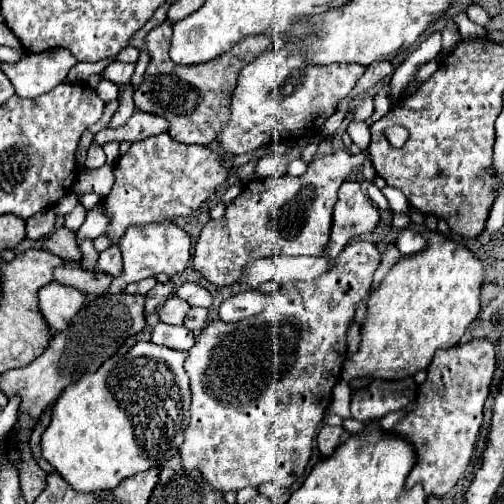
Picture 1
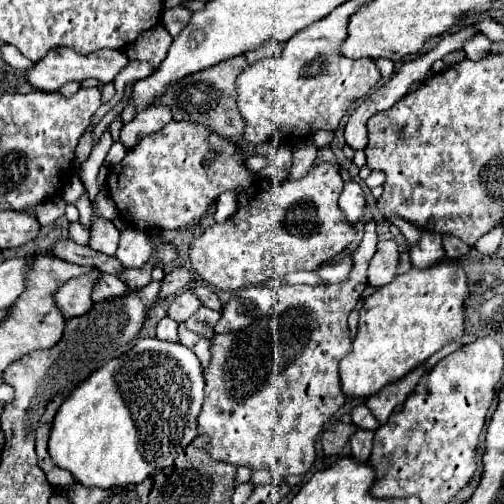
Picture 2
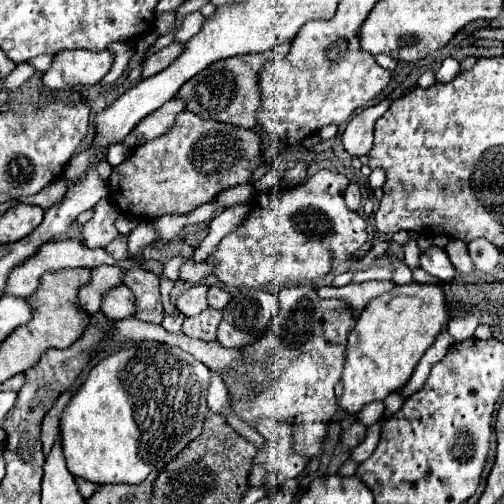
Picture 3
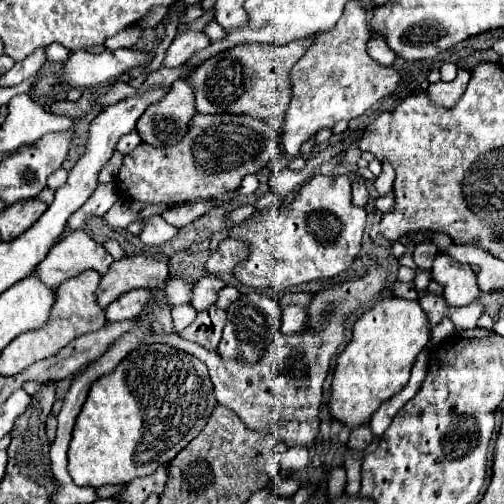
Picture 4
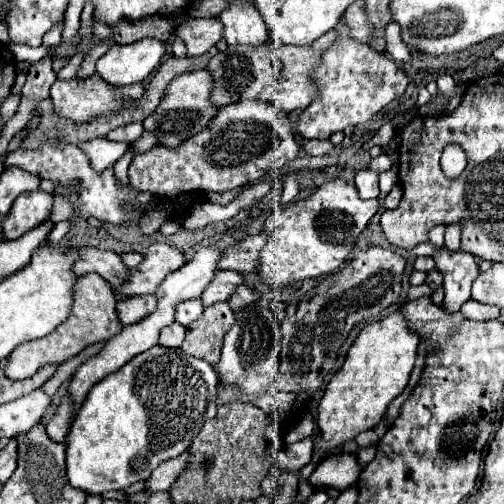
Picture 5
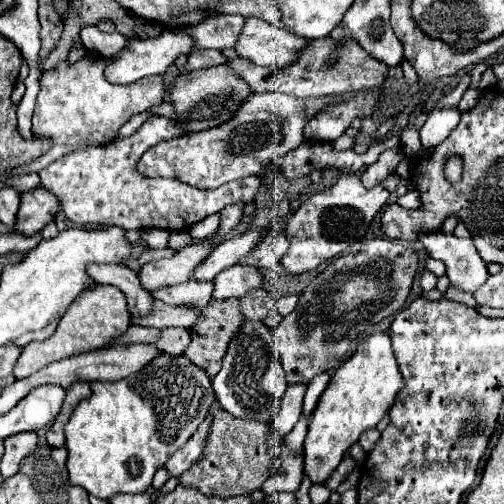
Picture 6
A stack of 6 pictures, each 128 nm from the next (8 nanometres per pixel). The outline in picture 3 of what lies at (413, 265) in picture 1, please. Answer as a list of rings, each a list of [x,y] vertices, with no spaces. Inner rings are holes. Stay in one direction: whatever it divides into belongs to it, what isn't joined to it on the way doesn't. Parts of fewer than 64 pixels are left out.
[[[412,282],[394,286],[390,292],[372,298],[348,336],[344,372],[336,384],[338,404],[348,414],[356,414],[362,406],[398,392],[408,382],[422,354],[434,344],[448,320],[446,290],[442,284]]]

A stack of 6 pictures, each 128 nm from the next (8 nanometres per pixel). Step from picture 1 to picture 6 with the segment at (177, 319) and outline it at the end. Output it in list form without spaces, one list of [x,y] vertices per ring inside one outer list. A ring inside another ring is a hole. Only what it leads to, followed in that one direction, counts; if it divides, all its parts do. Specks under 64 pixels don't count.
[[[230,266],[228,270],[222,270],[214,280],[214,292],[212,298],[240,298],[252,288],[260,288],[264,282],[264,276],[254,266]]]

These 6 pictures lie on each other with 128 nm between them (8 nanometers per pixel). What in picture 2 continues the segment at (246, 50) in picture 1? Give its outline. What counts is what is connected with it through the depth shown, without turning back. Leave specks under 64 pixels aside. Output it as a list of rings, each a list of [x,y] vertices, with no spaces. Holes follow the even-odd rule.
[[[158,24],[156,28],[142,32],[128,48],[126,54],[128,58],[136,58],[136,60],[146,60],[152,66],[152,72],[156,72],[166,56],[166,48],[170,48],[172,44],[172,36],[170,32]],[[268,40],[262,46],[258,46],[256,50],[248,50],[246,54],[234,56],[232,60],[224,60],[212,68],[206,68],[204,72],[196,72],[192,76],[186,76],[184,80],[176,80],[176,84],[170,84],[170,88],[166,88],[166,92],[162,96],[156,96],[156,100],[152,100],[152,104],[154,106],[160,106],[160,104],[168,106],[172,110],[172,116],[176,122],[186,120],[186,122],[202,124],[222,138],[238,140],[240,132],[244,128],[244,120],[236,108],[234,82],[246,66],[250,66],[258,60],[264,60],[268,56],[280,54],[280,52],[282,52],[282,44],[276,40]]]

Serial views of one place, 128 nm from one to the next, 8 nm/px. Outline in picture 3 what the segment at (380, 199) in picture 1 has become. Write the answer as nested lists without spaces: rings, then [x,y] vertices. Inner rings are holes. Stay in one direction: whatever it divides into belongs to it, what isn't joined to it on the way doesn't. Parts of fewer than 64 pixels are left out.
[[[410,234],[410,238],[408,238],[408,242],[404,244],[404,254],[406,254],[406,258],[404,258],[404,262],[408,264],[408,268],[416,268],[418,266],[418,256],[420,256],[420,248],[418,248],[418,234]]]

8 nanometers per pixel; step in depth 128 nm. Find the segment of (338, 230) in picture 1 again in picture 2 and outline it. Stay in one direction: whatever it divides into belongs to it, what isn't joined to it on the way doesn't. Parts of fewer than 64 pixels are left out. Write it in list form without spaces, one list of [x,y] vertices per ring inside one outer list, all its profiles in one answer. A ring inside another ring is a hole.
[[[346,182],[344,184],[344,190],[340,194],[340,200],[338,200],[338,206],[340,210],[344,212],[344,216],[348,218],[348,222],[352,226],[358,226],[360,222],[366,222],[364,220],[364,212],[366,212],[366,196],[364,196],[364,190],[358,182]]]

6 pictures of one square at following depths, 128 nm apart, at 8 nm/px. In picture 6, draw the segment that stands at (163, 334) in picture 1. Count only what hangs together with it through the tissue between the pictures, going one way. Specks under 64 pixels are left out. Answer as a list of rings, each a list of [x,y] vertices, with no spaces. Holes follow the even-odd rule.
[[[184,282],[178,286],[160,288],[152,296],[170,306],[188,306],[200,310],[210,302],[212,292],[213,282]]]

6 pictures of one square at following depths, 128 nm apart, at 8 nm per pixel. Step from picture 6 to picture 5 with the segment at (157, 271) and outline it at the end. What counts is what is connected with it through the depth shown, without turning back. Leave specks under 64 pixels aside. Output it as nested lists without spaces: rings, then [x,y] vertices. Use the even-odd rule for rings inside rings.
[[[156,242],[148,248],[148,254],[144,256],[144,260],[130,270],[130,278],[114,290],[114,294],[120,298],[128,298],[128,296],[136,296],[136,294],[154,294],[156,288],[160,286],[160,282],[174,270],[182,268],[186,264],[186,258],[180,250],[164,244],[164,242]]]

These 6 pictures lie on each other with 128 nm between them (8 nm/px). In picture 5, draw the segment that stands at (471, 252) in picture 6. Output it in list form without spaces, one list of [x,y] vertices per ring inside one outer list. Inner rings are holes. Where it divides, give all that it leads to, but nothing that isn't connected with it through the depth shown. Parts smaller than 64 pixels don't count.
[[[442,250],[434,256],[434,260],[436,260],[436,268],[444,276],[442,308],[448,314],[454,314],[460,310],[460,306],[464,302],[470,300],[470,286],[476,280],[476,276],[480,274],[476,258],[462,250],[456,250],[456,252]]]

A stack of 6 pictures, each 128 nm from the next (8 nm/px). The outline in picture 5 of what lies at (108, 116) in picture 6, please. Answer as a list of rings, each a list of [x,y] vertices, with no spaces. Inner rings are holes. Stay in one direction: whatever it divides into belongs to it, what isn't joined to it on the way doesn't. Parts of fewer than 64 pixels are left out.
[[[96,74],[82,80],[82,78],[76,78],[76,80],[56,80],[50,88],[50,98],[54,102],[54,110],[56,114],[64,116],[64,118],[70,118],[74,122],[88,122],[90,118],[96,118],[96,116],[102,116],[102,114],[112,114],[116,110],[120,110],[122,106],[122,100],[126,98],[128,102],[134,102],[138,98],[142,98],[144,94],[144,86],[142,84],[130,84],[130,86],[106,86]]]

